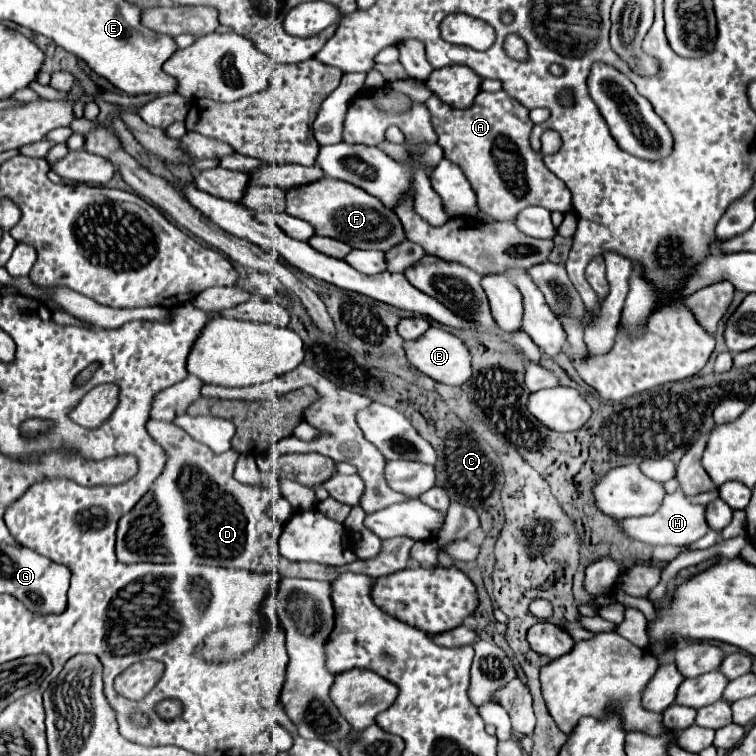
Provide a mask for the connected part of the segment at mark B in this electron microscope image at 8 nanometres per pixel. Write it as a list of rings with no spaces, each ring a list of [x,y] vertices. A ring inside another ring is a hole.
[[[430,327],[422,337],[414,339],[414,341],[406,341],[404,343],[408,361],[422,371],[424,375],[432,377],[438,383],[446,383],[446,385],[462,385],[470,379],[472,375],[472,355],[468,351],[468,347],[462,343],[462,339],[458,339],[456,335],[440,329],[440,327]]]

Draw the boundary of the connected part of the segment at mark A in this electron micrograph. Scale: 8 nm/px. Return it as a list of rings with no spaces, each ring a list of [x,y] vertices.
[[[480,91],[468,109],[448,107],[436,95],[432,95],[426,105],[432,113],[432,125],[438,133],[438,145],[444,149],[444,157],[460,165],[484,213],[498,221],[514,221],[516,213],[528,205],[540,205],[560,213],[572,209],[568,187],[546,169],[540,153],[532,151],[528,143],[528,135],[534,127],[528,109],[508,97],[506,91]]]

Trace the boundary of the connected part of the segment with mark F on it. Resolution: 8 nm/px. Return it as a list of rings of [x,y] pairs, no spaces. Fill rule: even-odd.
[[[322,177],[312,185],[288,191],[286,213],[304,221],[312,221],[312,225],[316,227],[316,235],[348,241],[354,249],[388,251],[406,239],[402,223],[392,209],[384,207],[380,199],[366,193],[364,189],[338,179]]]

